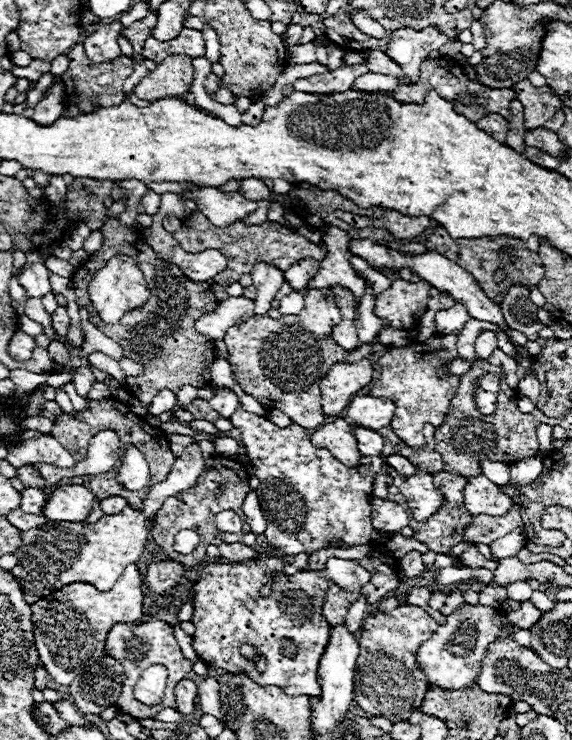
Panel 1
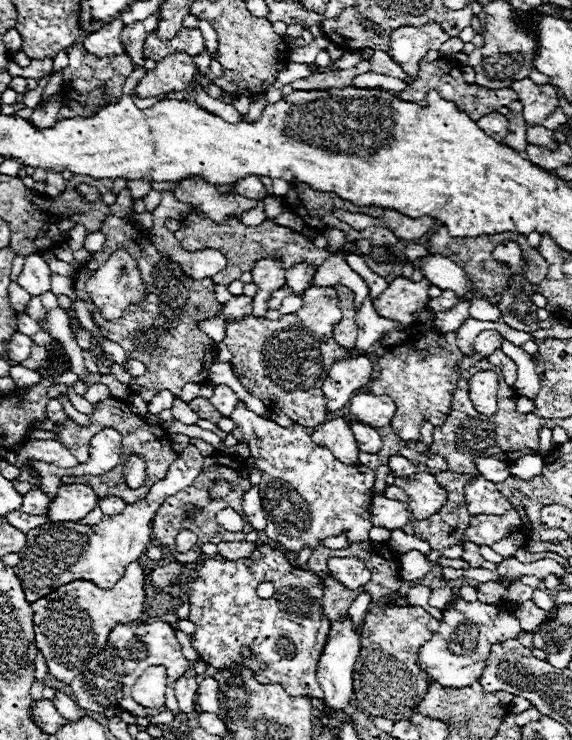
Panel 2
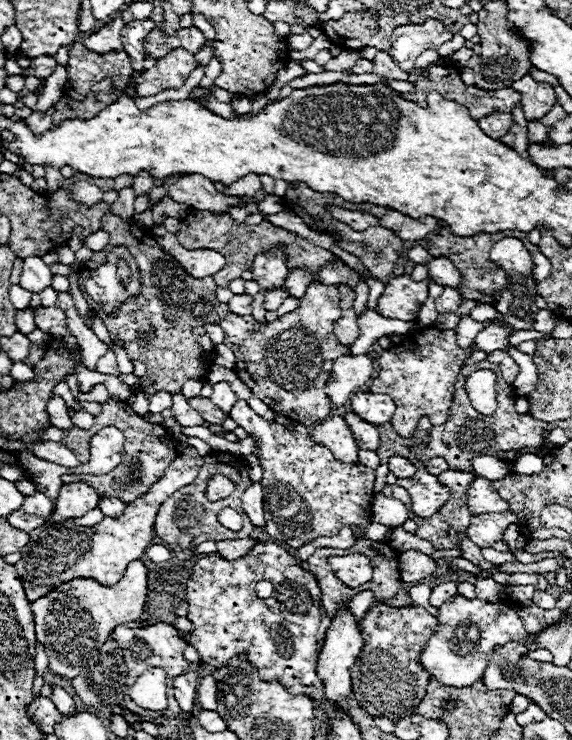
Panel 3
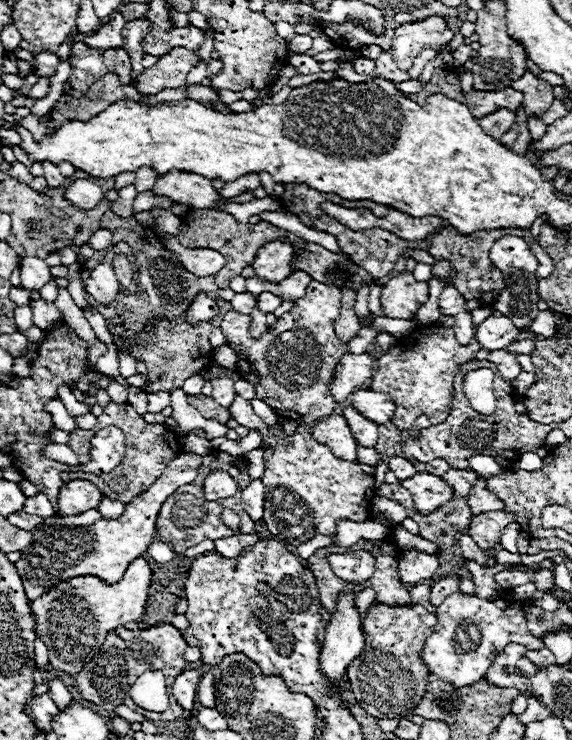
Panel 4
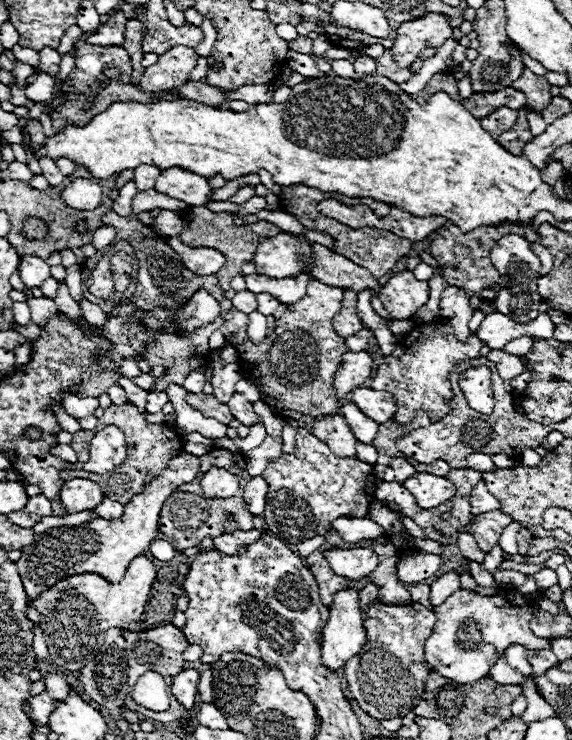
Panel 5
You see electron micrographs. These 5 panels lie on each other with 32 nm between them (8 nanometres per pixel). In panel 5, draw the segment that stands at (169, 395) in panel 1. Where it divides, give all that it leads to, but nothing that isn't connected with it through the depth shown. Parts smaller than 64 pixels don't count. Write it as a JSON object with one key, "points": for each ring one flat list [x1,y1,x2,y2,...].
{"points":[[148,392,146,412,150,412,150,414,160,412,166,404,168,404,168,394,166,394,166,392]]}

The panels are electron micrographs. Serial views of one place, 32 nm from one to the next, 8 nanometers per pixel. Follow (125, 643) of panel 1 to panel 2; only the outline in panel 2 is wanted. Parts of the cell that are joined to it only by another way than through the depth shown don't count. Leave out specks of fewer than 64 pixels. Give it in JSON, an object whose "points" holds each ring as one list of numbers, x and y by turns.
{"points":[[150,622,150,624,142,624,142,626,128,626,128,624,118,624,112,628,110,636,108,636,108,644,116,650,116,656,122,658,124,662,124,668,126,668,126,676,124,676,124,696,118,700,118,706,124,710,124,712,130,712,132,716,138,716,138,718,148,718,148,716,156,716,158,712,162,710,142,710,142,706,132,698,132,684,142,676,142,672,148,668,148,666,164,666,166,672,168,672,168,692,166,692,166,708,172,710,174,714,180,712,178,704,176,704,176,698,174,698,174,690,172,690,172,684,182,678,188,668,190,668,190,660,186,660,182,656,182,648,176,640,176,634,174,634,174,628,168,624,168,622]]}

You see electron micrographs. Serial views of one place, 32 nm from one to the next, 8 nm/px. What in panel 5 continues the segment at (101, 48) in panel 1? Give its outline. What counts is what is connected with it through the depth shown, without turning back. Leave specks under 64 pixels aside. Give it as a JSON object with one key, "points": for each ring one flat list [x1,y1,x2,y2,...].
{"points":[[116,10,102,28,92,32,86,42,92,46,122,46,124,44,124,26,126,26,126,16,122,10]]}

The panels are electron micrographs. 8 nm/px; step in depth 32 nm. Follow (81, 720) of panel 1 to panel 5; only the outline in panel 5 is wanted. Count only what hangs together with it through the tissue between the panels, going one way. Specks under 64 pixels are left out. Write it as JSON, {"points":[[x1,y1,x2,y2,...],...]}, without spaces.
{"points":[[60,670,50,672,50,674,44,678,44,684,46,684,48,694,50,694,56,702,62,702,62,700,68,698,68,686,66,686,64,676,62,676]]}

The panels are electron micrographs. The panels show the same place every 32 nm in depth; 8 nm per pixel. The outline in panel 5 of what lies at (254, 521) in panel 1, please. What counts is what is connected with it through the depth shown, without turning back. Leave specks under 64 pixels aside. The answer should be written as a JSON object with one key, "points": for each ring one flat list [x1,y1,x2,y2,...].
{"points":[[262,476,252,478,252,480,246,484,246,488,244,488,244,494,242,494,242,496,244,496,244,504,246,504,246,508,252,512,254,518,256,518,256,516,262,516,262,512,264,512,266,490,268,490,268,486,266,486,266,482,264,482]]}

